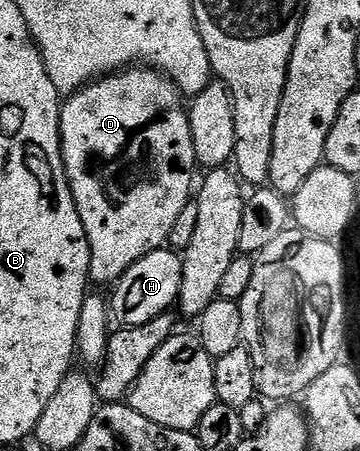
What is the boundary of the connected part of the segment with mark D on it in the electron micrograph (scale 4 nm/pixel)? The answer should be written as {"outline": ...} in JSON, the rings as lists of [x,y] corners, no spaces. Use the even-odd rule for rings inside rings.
{"outline":[[[125,67],[120,71],[114,71],[100,79],[90,81],[88,85],[70,92],[64,98],[61,106],[61,158],[65,164],[65,174],[69,180],[81,222],[87,231],[89,275],[96,284],[97,281],[101,285],[107,284],[106,286],[110,283],[116,283],[133,266],[134,260],[140,257],[142,253],[147,253],[154,247],[164,246],[169,240],[169,233],[172,231],[176,219],[179,218],[180,212],[191,202],[191,194],[195,189],[193,169],[196,170],[198,164],[195,145],[191,143],[189,115],[183,101],[181,105],[180,92],[182,93],[182,90],[178,88],[173,78],[166,75],[162,70],[152,67]]]}

